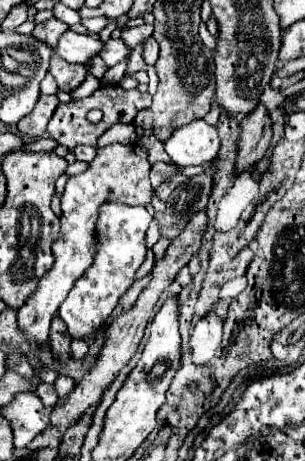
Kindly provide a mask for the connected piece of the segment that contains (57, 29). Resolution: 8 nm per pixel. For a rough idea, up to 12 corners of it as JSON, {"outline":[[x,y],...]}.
{"outline":[[57,18],[37,24],[31,34],[47,46],[57,46],[69,26]]}

